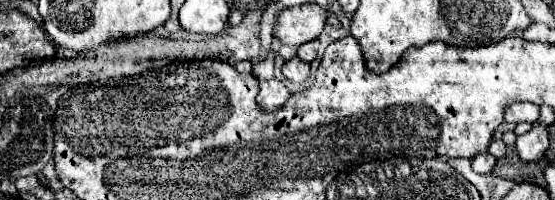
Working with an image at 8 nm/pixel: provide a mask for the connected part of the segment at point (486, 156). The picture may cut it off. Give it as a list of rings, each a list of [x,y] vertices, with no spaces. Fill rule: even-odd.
[[[478,153],[472,157],[472,169],[476,173],[490,173],[494,163],[496,163],[496,159],[490,153]]]

